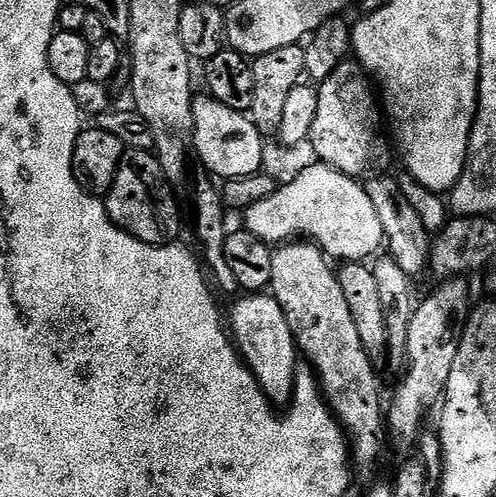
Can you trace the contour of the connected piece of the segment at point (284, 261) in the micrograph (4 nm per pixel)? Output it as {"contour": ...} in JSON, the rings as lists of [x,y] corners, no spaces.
{"contour":[[[291,241],[275,246],[273,253],[272,281],[269,290],[288,319],[298,351],[318,377],[322,394],[348,440],[353,466],[357,470],[359,467],[360,470],[366,471],[369,467],[377,465],[378,454],[382,451],[382,435],[384,439],[388,431],[387,424],[384,422],[382,387],[378,384],[377,373],[374,372],[377,371],[376,364],[370,360],[368,353],[364,353],[364,345],[360,345],[360,333],[356,333],[356,325],[352,321],[348,301],[344,301],[340,281],[326,252],[309,241]]]}

